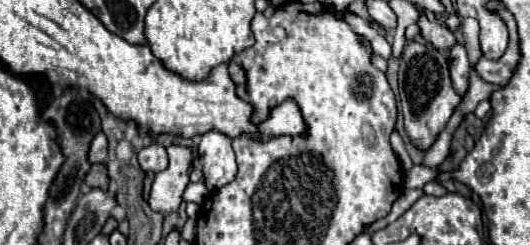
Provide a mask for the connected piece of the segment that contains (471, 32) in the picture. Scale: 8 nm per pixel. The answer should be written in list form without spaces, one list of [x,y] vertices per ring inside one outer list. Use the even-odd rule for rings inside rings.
[[[464,18],[462,20],[462,36],[464,36],[466,50],[468,50],[468,58],[470,58],[472,66],[474,66],[476,58],[482,56],[480,44],[478,44],[478,22],[474,18]]]

